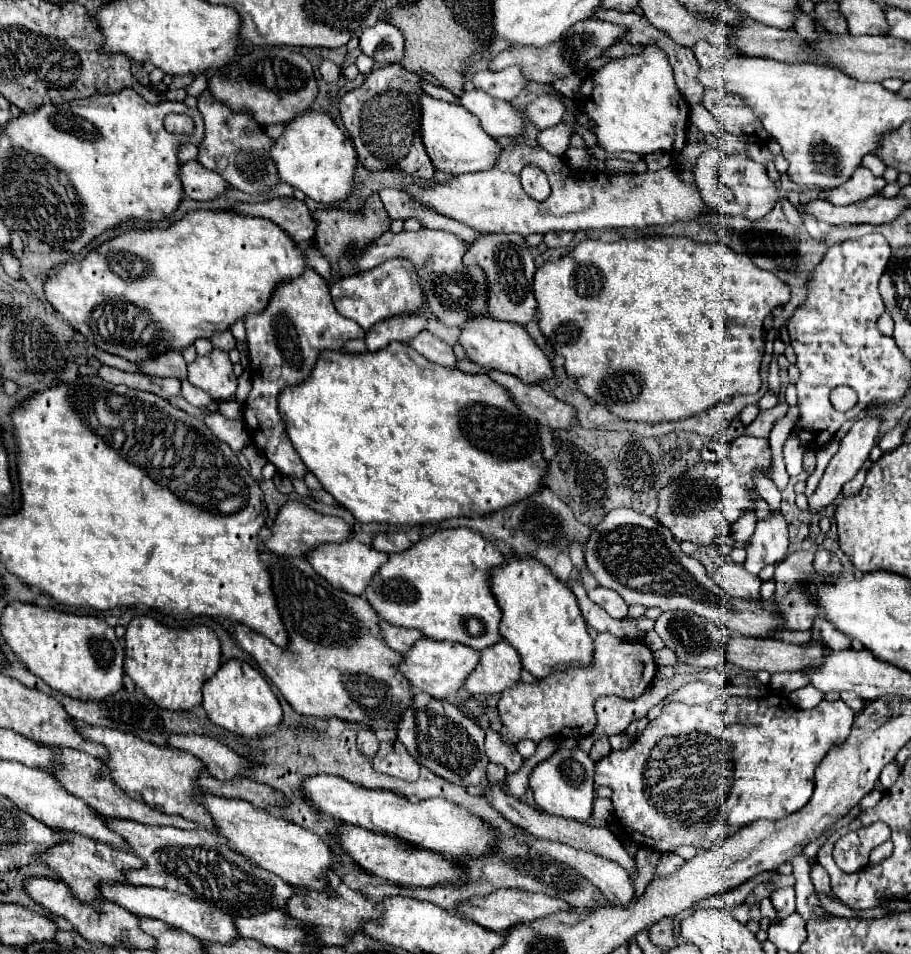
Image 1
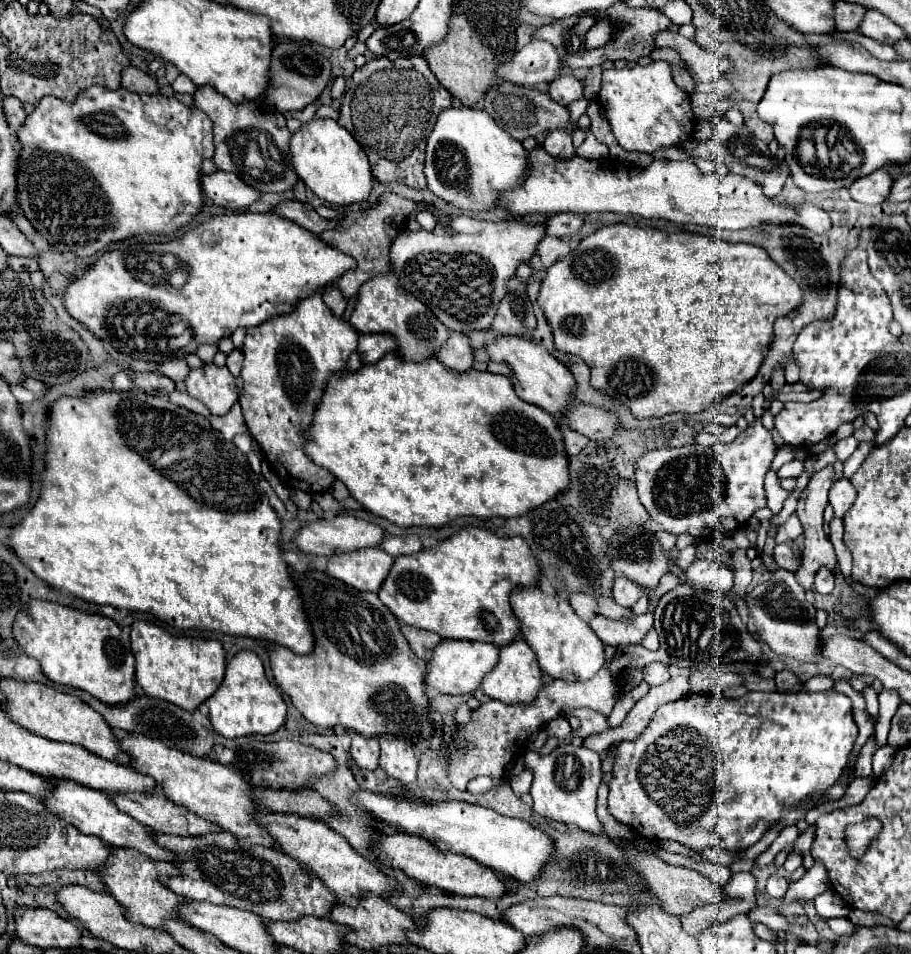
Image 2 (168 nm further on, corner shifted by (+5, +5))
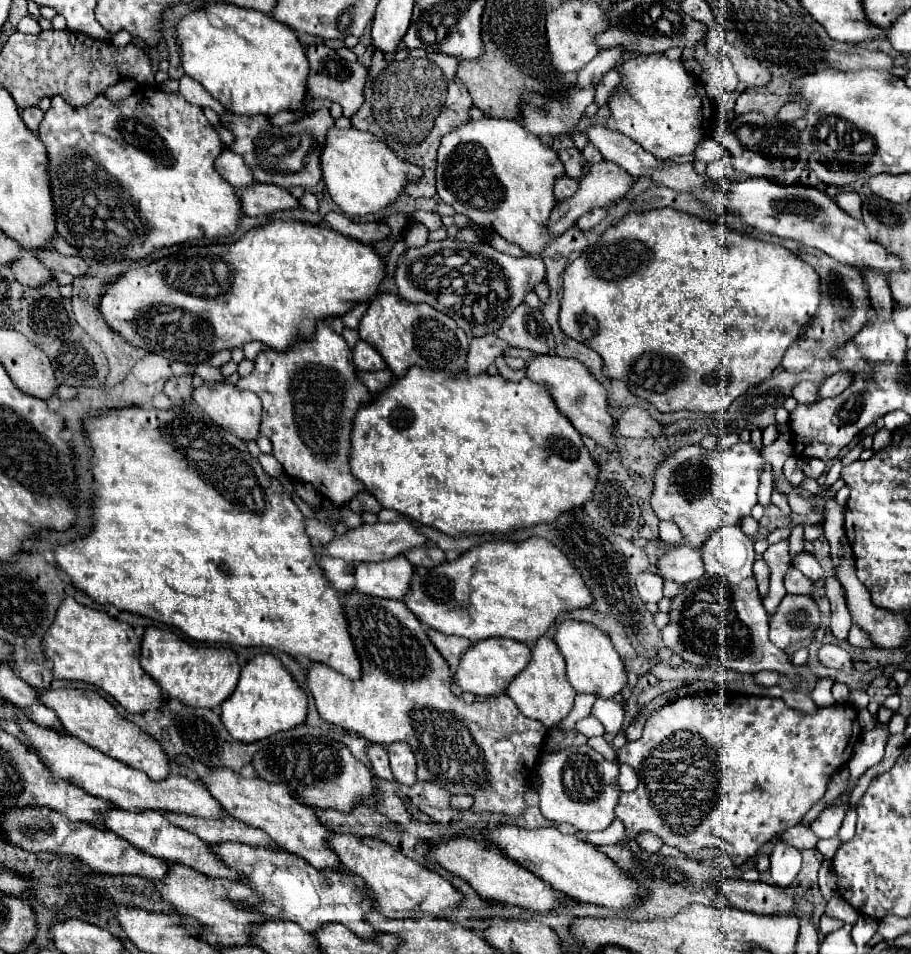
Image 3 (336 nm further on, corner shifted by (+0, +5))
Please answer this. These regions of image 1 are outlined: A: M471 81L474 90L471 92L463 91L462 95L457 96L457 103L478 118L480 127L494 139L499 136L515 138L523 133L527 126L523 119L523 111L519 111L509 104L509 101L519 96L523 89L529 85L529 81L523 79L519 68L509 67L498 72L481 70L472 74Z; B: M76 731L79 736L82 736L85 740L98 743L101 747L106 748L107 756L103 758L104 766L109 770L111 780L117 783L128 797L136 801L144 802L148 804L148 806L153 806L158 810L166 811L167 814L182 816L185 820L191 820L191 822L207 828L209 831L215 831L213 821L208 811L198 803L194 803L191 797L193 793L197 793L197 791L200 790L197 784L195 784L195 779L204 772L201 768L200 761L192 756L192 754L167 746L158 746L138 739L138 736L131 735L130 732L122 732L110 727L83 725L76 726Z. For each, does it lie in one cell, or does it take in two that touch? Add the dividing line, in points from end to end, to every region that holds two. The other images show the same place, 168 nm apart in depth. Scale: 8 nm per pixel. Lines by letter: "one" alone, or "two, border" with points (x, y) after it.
A: two, border (474, 90), (478, 89), (494, 98), (508, 101)
B: one

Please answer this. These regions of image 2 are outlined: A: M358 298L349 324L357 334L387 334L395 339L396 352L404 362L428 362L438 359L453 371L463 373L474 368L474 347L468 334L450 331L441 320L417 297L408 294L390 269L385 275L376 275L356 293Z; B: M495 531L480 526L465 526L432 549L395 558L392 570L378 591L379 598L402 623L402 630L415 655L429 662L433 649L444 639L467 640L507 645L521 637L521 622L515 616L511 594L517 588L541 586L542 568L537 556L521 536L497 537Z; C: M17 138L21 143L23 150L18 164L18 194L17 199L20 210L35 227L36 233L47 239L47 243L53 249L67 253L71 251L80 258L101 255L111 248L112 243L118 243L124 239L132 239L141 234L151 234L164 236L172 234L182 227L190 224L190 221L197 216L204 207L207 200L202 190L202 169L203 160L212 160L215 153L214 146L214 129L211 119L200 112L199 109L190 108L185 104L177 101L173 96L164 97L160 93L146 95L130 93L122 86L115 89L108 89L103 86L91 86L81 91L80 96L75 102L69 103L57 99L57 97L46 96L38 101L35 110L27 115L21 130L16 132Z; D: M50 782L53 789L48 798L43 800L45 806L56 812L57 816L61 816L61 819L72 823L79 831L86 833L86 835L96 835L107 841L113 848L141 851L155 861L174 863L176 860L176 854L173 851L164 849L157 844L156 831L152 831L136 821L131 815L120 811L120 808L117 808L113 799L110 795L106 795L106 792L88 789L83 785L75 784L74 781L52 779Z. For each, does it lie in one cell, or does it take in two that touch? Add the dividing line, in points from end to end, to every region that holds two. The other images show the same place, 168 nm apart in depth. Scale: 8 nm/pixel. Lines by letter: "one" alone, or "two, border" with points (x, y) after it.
A: two, border (452, 331), (445, 344), (436, 357)
B: two, border (402, 624), (411, 624), (419, 628), (432, 630), (443, 639)
C: one
D: one

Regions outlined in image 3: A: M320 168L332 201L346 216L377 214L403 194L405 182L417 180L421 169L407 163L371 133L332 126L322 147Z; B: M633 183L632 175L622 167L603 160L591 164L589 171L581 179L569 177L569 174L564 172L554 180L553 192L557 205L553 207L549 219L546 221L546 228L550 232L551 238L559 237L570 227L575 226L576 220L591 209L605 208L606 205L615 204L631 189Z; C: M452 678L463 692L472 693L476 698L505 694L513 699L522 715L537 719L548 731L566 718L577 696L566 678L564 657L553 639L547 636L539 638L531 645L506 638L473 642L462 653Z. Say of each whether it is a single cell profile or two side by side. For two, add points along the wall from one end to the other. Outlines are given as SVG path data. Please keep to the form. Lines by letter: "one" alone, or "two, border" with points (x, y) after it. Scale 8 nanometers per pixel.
A: one
B: two, border (581, 179), (575, 193), (557, 202)
C: two, border (530, 645), (528, 647), (530, 653), (526, 665), (502, 691), (503, 693)

